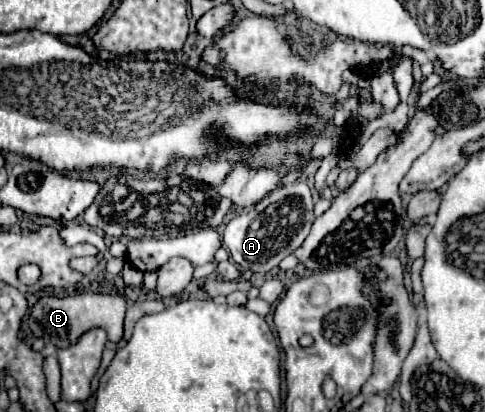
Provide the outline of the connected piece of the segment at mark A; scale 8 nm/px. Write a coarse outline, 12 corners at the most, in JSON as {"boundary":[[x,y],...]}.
{"boundary":[[285,184],[223,232],[243,268],[271,272],[309,236],[311,188]]}

